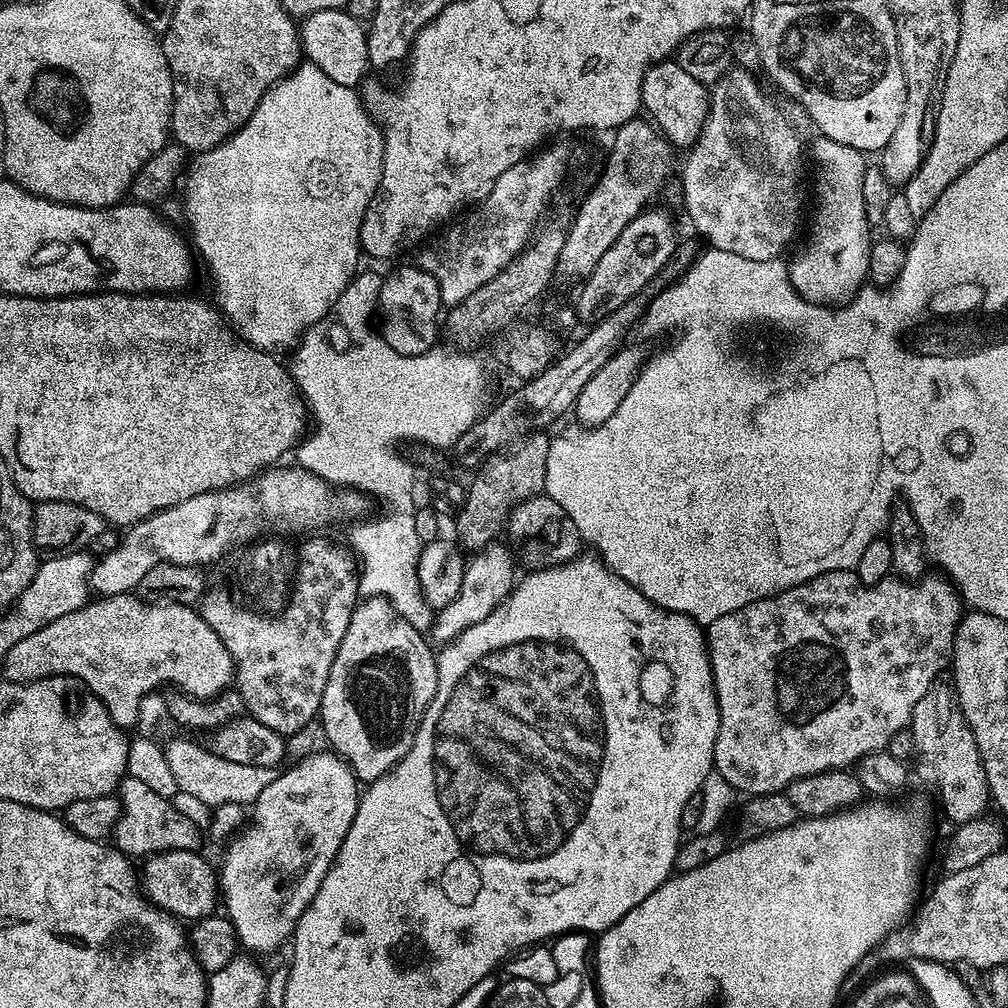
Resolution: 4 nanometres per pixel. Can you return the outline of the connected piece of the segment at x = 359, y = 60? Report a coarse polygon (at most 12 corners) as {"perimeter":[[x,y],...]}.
{"perimeter":[[342,8],[299,25],[307,63],[338,86],[370,72],[365,25]]}

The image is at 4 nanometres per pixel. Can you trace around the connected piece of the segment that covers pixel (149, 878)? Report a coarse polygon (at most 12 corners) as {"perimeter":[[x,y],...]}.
{"perimeter":[[199,851],[143,861],[149,902],[195,922],[218,908],[218,872]]}

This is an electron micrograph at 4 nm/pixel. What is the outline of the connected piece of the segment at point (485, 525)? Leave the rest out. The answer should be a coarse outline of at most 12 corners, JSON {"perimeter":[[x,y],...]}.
{"perimeter":[[549,437],[484,461],[455,514],[461,549],[497,543],[544,492]]}

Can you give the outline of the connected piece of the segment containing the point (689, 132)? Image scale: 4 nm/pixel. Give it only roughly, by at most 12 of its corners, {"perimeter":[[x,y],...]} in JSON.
{"perimeter":[[675,59],[642,78],[640,102],[676,150],[708,117],[709,89]]}

